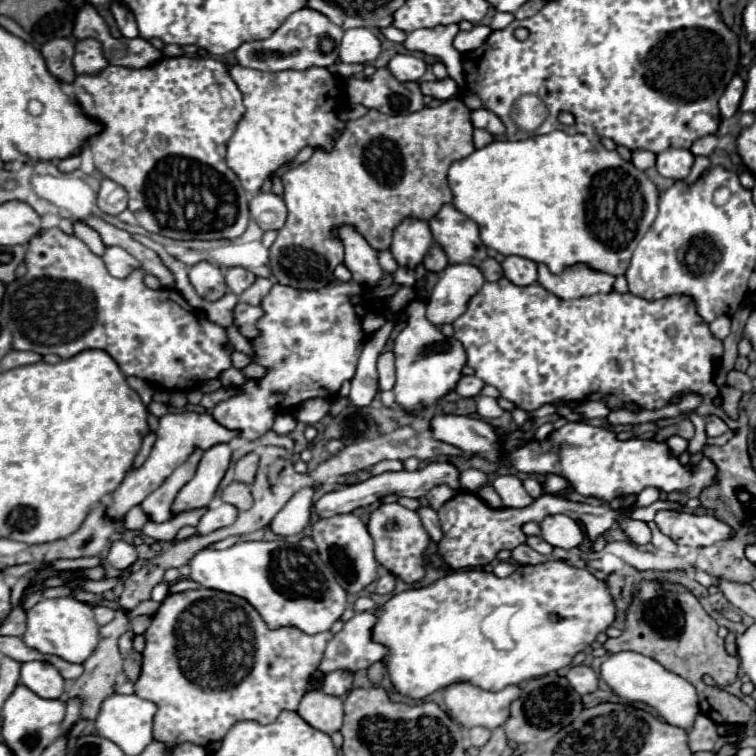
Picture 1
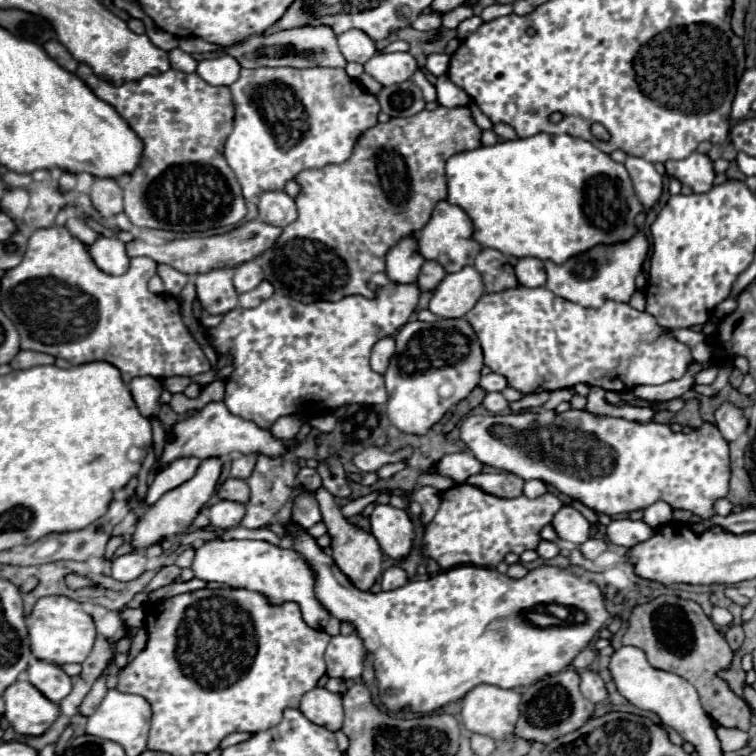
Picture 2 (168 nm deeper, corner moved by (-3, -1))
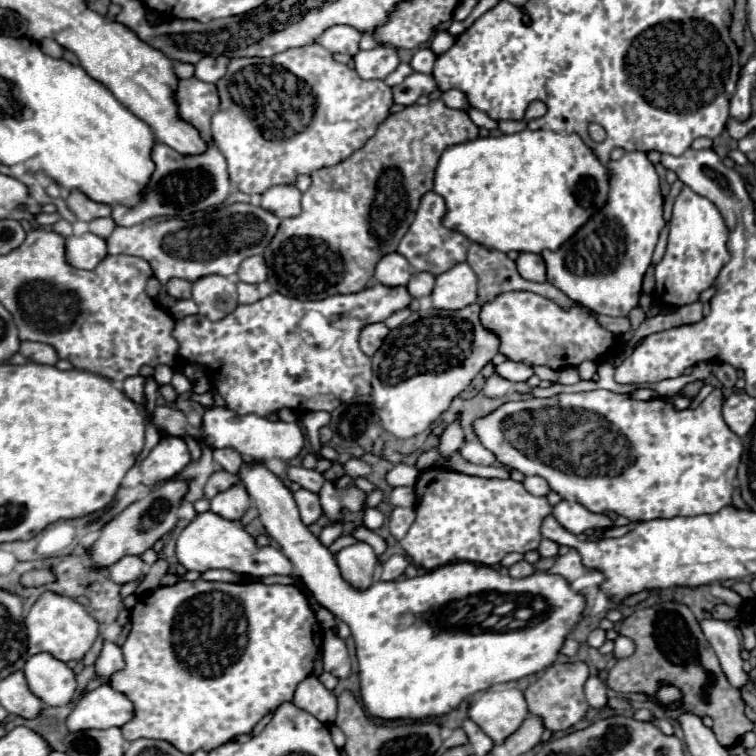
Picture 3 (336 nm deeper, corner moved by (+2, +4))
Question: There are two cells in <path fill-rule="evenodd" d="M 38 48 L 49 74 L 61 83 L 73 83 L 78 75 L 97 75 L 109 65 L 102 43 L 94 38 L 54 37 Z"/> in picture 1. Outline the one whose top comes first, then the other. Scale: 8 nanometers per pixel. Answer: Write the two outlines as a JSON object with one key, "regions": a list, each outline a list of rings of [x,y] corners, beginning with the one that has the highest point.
{"regions":[[[[54,37],[38,48],[44,57],[49,74],[58,79],[58,82],[73,83],[77,77],[72,63],[75,55],[74,39]]],[[[94,38],[74,40],[73,70],[78,75],[97,75],[109,63],[106,59],[102,43]]]]}

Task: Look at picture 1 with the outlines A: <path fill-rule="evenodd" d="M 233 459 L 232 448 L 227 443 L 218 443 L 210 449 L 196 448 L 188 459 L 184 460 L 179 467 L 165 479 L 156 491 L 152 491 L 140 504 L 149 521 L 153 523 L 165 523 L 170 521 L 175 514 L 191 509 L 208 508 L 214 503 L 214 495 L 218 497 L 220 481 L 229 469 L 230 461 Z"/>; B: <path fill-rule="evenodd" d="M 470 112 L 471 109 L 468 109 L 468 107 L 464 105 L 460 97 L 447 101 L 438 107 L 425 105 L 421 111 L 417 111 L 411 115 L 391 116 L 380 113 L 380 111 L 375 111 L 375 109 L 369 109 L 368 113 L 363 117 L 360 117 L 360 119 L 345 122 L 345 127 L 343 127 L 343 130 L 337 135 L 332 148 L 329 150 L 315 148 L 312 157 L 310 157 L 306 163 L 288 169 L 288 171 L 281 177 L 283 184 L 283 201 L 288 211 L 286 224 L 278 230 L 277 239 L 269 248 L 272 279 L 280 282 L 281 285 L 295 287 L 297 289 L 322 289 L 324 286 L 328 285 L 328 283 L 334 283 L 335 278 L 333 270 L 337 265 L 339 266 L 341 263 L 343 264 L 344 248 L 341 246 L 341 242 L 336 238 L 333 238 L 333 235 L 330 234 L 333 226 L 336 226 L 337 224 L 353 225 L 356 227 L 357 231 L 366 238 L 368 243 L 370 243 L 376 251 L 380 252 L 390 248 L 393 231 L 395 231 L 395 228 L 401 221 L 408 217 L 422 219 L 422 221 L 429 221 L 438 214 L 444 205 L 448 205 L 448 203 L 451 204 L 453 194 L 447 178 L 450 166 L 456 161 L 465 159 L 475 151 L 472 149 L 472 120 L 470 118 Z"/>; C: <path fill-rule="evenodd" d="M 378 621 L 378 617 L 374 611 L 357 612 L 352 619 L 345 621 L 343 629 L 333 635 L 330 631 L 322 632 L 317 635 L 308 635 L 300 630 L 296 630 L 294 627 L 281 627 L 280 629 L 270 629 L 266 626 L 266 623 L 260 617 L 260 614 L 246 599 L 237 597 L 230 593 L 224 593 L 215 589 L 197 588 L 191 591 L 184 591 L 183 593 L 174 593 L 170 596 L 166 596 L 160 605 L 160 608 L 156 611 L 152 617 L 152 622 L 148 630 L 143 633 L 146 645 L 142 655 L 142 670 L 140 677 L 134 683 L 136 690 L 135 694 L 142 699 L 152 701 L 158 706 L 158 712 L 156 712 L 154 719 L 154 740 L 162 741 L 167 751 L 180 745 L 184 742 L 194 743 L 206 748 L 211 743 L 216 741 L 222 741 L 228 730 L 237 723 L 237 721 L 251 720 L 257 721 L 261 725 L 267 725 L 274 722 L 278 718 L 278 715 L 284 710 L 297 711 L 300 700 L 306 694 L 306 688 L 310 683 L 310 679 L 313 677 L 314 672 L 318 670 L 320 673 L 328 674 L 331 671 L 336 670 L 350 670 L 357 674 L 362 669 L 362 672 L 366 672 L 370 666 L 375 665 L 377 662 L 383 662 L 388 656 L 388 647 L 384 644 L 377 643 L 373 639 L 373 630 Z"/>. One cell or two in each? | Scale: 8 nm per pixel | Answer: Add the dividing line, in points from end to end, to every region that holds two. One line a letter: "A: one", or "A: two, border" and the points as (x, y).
A: two, border (204, 450), (198, 461), (195, 473), (177, 493), (171, 504), (171, 509), (175, 513)
B: one
C: two, border (333, 635), (320, 656), (317, 669)

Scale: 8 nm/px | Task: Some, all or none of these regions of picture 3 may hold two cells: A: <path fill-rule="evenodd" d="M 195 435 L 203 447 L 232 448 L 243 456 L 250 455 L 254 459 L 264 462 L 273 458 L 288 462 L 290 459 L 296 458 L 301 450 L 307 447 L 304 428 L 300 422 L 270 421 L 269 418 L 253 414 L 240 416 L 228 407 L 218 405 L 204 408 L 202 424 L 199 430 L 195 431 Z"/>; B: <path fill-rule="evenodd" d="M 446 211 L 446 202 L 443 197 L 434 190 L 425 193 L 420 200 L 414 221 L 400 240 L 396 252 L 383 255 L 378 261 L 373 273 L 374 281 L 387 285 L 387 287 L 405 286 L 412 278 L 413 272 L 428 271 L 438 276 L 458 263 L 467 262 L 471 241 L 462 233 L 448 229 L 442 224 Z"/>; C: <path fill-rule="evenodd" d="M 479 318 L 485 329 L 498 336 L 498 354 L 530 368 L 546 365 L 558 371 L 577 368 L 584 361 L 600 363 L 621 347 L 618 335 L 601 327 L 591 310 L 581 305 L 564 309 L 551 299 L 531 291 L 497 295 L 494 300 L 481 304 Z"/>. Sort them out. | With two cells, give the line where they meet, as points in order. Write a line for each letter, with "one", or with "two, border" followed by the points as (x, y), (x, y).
A: one
B: two, border (396, 252), (409, 263), (412, 272)
C: one

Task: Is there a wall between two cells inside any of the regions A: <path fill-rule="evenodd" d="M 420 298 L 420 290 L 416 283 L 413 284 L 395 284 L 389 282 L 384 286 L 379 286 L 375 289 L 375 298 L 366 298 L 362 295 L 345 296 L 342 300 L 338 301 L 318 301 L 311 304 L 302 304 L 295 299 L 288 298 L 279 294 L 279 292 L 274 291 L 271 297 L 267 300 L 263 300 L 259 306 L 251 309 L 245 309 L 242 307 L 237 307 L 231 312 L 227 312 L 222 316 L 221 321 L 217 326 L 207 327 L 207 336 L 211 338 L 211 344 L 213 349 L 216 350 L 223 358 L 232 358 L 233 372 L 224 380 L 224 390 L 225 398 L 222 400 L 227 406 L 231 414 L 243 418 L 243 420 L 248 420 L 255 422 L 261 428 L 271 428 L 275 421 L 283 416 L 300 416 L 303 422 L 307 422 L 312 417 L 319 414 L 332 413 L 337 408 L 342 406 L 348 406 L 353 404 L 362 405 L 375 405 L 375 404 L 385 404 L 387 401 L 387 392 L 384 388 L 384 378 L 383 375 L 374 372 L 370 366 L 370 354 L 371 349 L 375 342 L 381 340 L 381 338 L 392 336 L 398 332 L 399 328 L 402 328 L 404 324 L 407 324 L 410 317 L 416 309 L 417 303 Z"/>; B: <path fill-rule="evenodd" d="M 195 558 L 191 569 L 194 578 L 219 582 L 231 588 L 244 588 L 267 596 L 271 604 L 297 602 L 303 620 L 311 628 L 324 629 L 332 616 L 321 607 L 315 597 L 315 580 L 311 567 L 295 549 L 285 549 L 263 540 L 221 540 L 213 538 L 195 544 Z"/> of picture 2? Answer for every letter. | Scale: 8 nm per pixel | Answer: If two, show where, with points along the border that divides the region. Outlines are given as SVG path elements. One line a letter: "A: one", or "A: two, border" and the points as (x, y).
A: one
B: one

